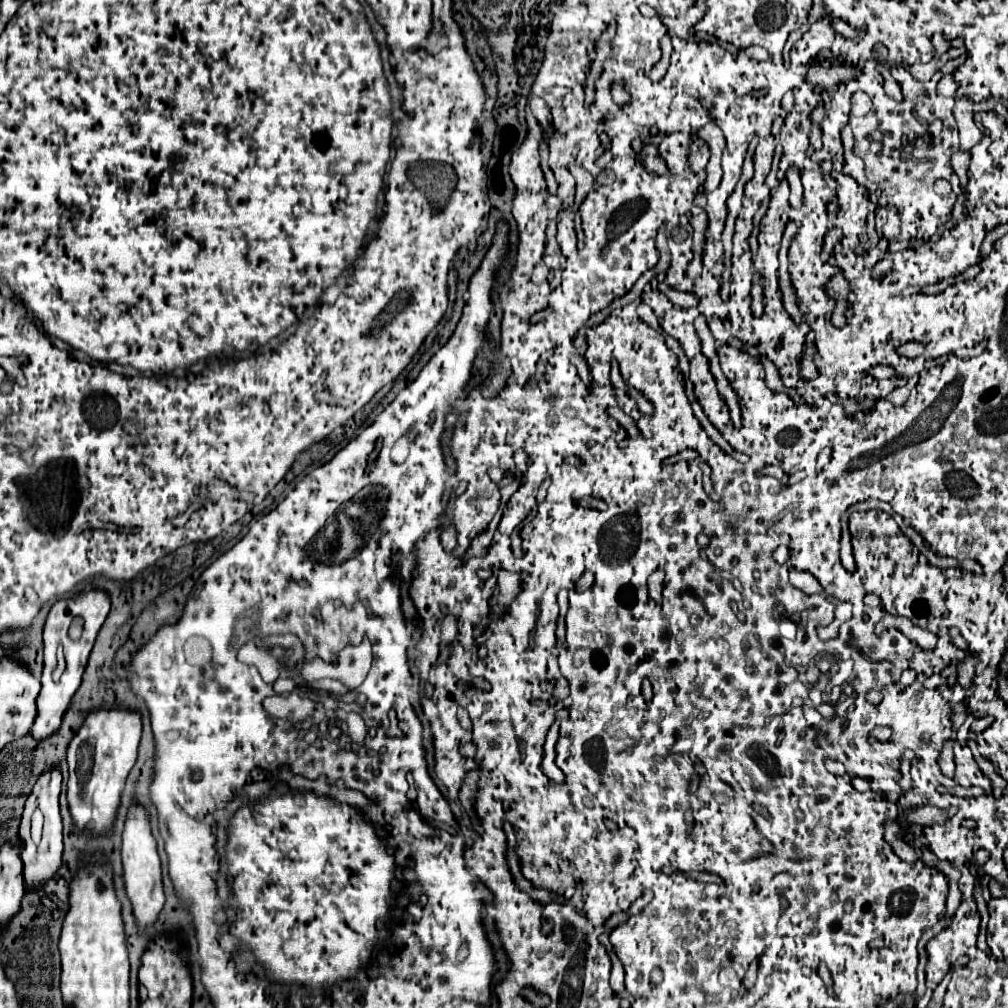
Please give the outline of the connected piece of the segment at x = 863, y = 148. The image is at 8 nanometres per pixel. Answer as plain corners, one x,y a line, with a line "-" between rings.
854,138
854,140
853,152
856,156
861,157
862,159
870,149
871,142
876,144
880,142
880,138

